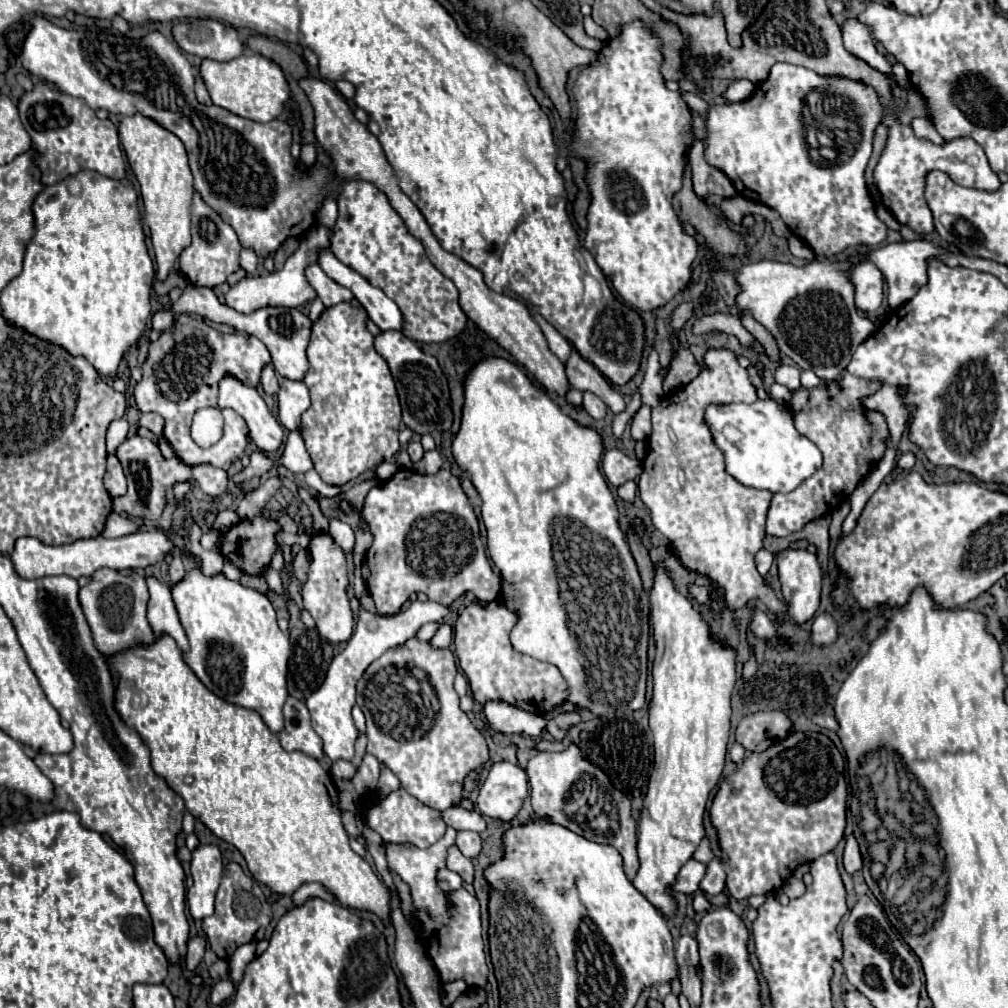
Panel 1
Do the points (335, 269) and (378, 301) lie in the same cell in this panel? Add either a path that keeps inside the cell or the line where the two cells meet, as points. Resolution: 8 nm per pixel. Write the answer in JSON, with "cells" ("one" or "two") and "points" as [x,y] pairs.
{"cells":"one","points":[[362,285]]}

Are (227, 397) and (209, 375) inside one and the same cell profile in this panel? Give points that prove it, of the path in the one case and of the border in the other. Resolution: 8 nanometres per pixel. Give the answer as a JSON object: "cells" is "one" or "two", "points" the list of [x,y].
{"cells":"two","points":[[219,407],[217,401],[218,384],[224,374],[233,374],[236,378],[242,379],[242,382],[245,382],[246,384],[256,387]]}

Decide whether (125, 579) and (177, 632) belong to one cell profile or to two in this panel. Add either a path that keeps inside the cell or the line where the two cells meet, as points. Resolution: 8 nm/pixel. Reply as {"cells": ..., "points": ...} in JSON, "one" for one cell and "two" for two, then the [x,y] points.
{"cells":"two","points":[[145,578],[149,590],[147,619],[150,623],[150,626],[152,627],[153,633],[156,636]]}

